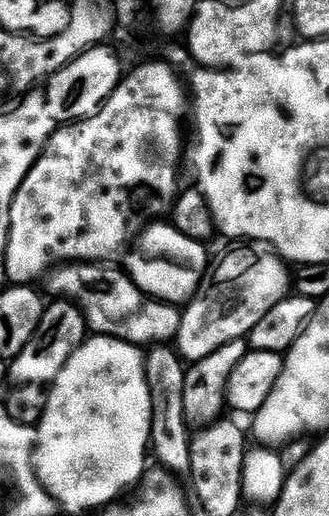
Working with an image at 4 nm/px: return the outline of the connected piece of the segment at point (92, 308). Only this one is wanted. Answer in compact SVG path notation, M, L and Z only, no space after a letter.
M61 264L59 278L46 297L70 300L83 312L87 325L96 335L107 335L139 348L167 344L178 336L182 313L178 305L161 302L145 293L122 269L110 270L107 264Z

